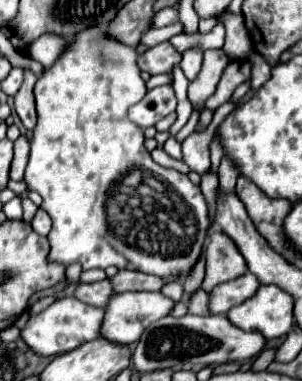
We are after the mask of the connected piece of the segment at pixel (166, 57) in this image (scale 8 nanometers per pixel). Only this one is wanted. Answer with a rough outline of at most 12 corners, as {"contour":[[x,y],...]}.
{"contour":[[169,42],[141,54],[149,74],[171,72],[181,54]]}

